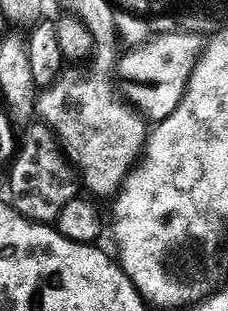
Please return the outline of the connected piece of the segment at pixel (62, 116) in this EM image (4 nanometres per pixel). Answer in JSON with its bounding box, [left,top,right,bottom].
[37,66,149,198]

